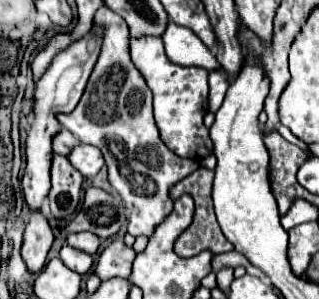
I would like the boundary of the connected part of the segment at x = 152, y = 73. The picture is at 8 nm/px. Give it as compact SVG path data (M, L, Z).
M141 37L131 39L131 59L145 77L149 89L153 91L155 121L161 133L161 139L171 147L173 153L183 159L201 161L213 154L213 143L209 139L209 129L203 119L209 111L209 71L203 67L183 67L171 63L163 49L161 37Z

